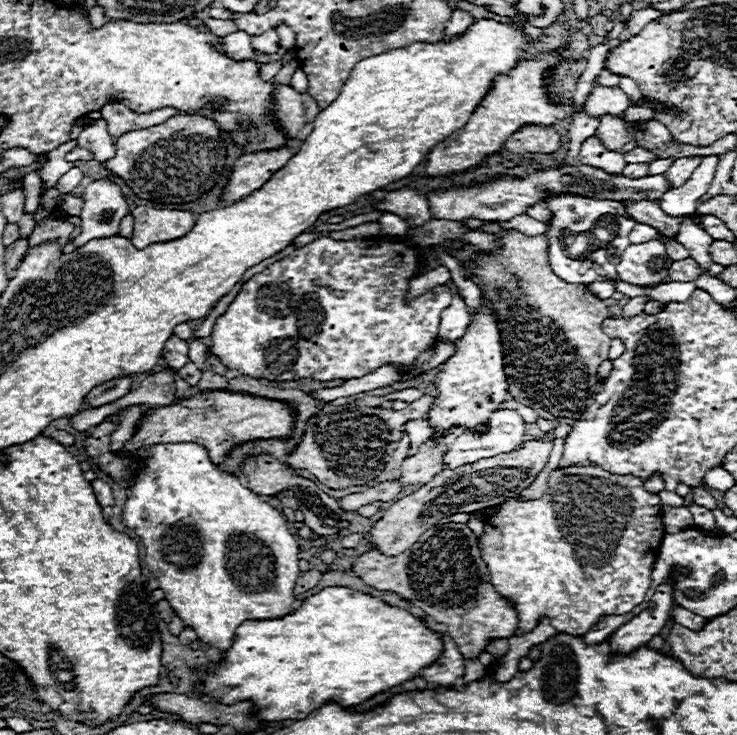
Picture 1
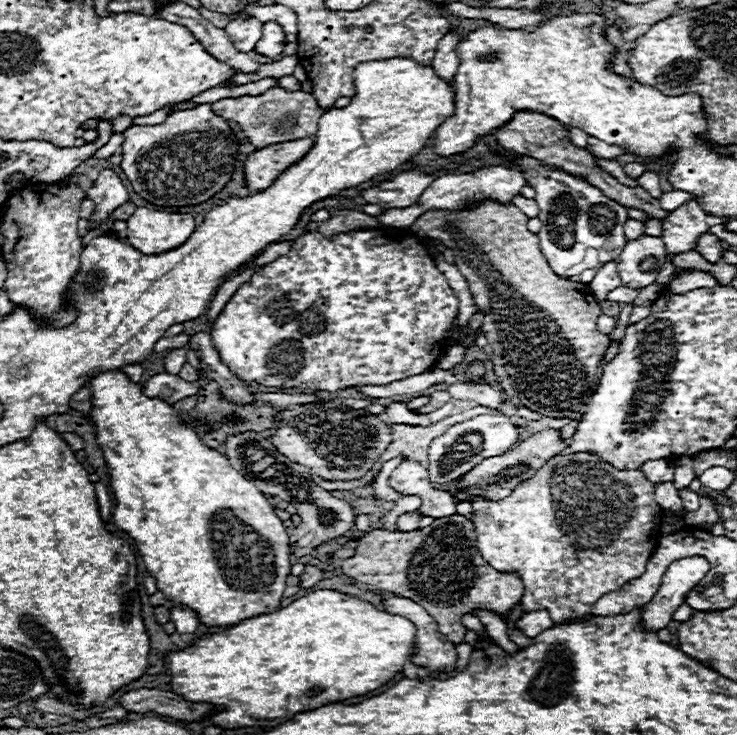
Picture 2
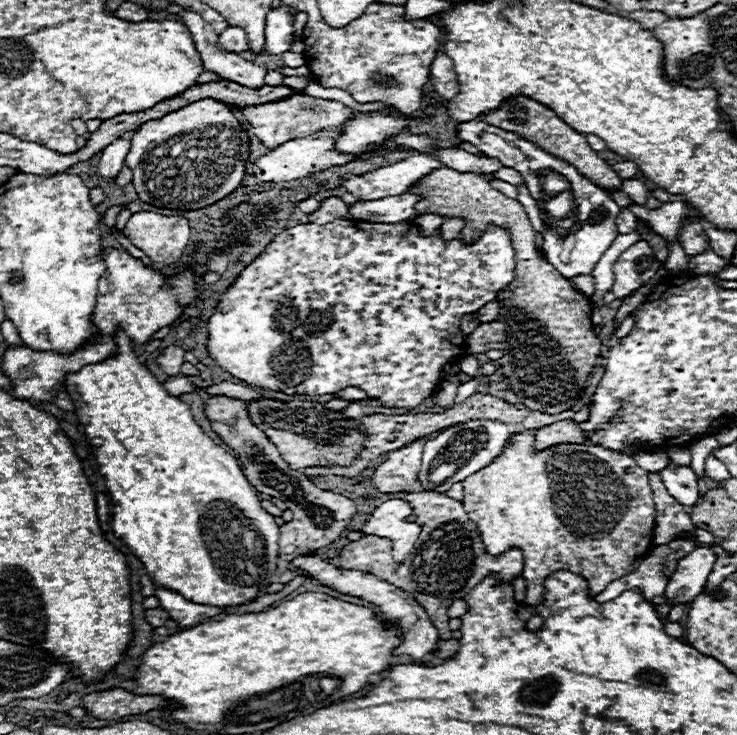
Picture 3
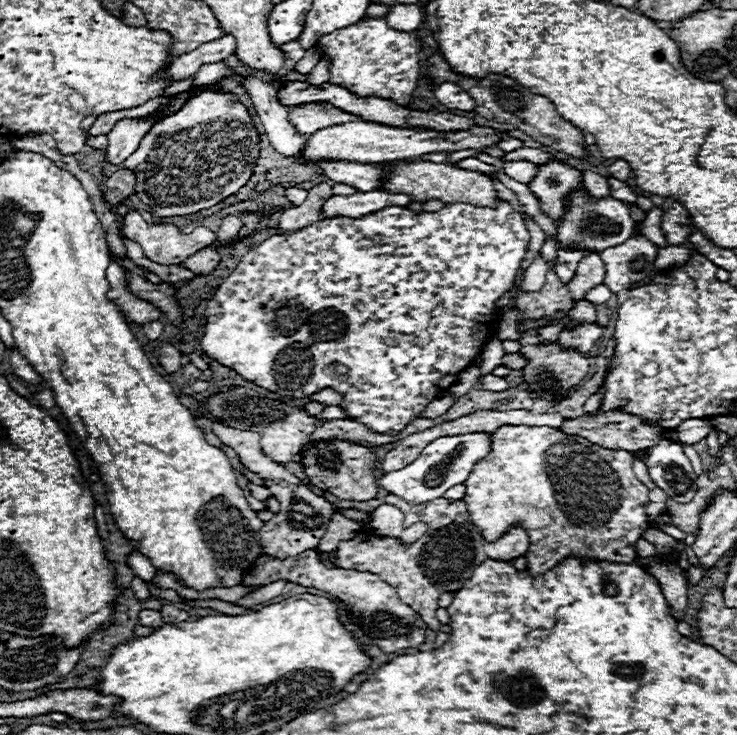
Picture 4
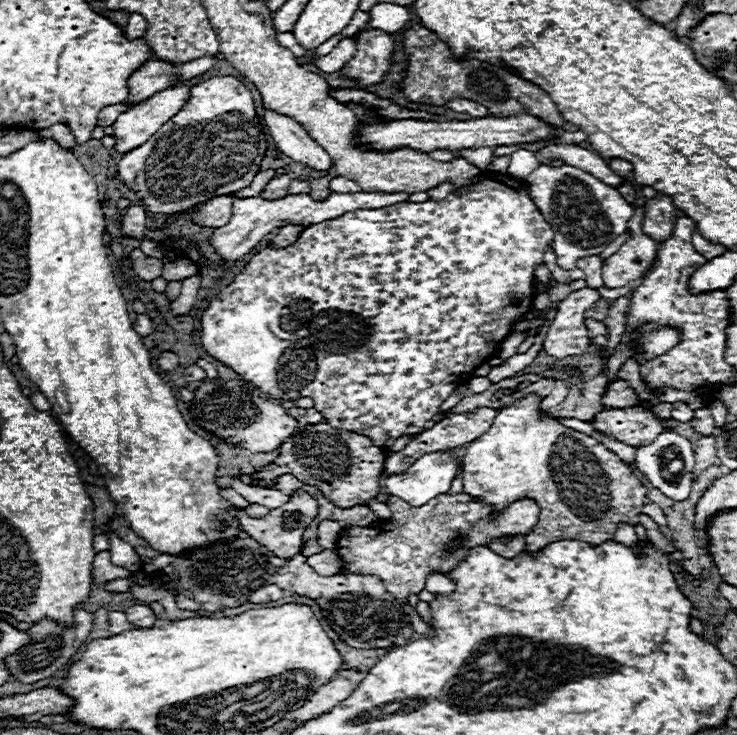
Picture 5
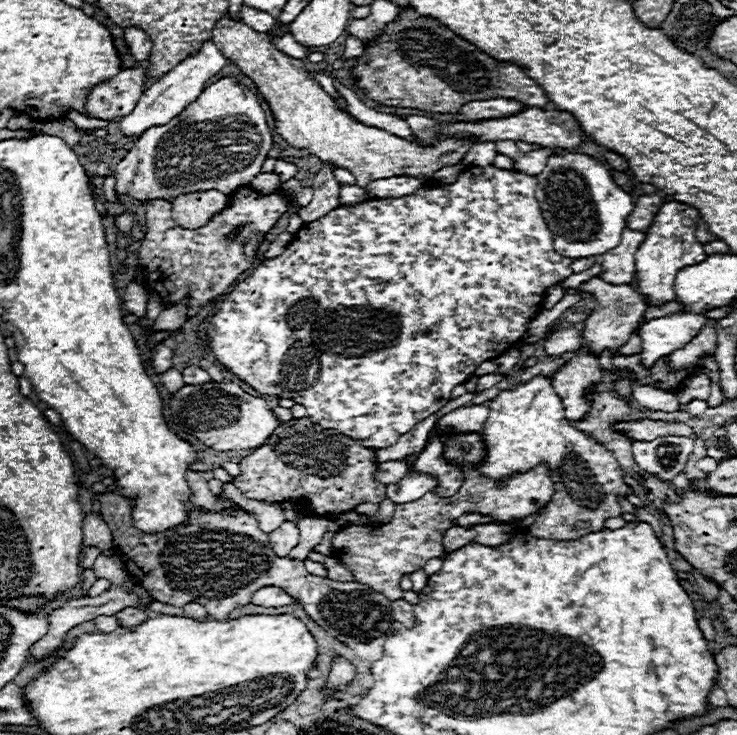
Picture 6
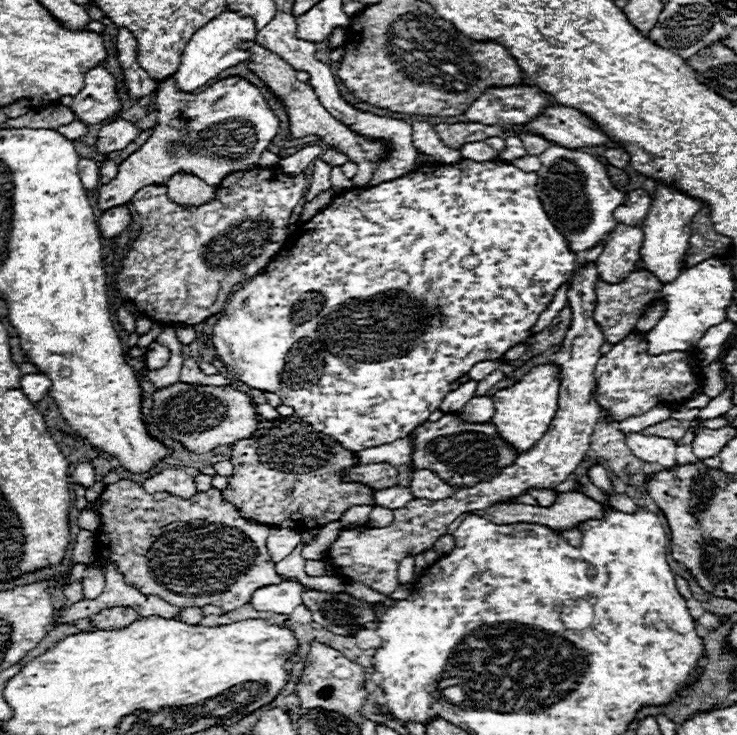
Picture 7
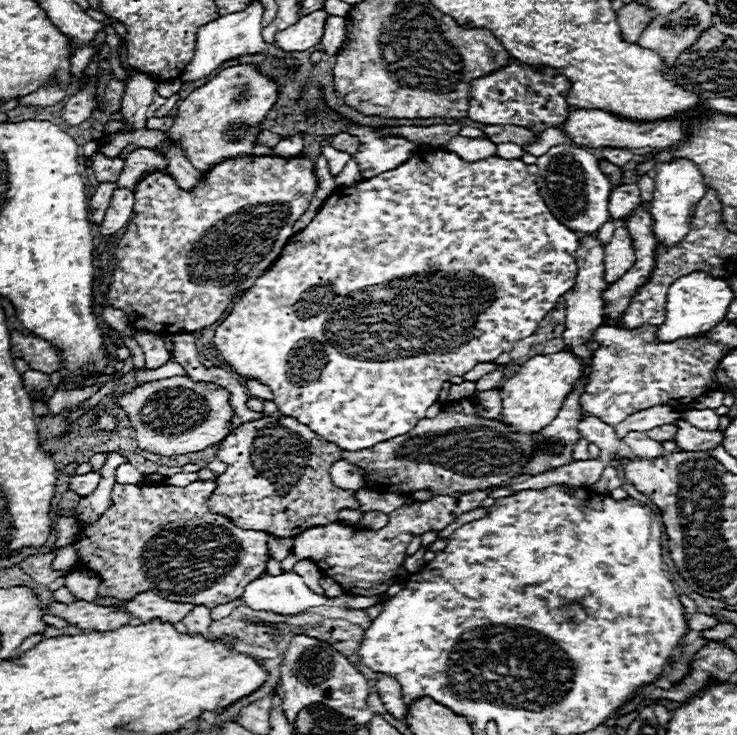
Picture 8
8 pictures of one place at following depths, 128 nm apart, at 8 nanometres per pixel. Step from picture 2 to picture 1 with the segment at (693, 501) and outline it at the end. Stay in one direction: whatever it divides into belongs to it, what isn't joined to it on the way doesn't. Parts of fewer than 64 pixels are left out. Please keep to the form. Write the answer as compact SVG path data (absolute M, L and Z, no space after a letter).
M692 504L690 512L694 516L694 526L698 526L700 530L706 530L706 532L712 532L712 534L720 534L718 528L716 528L716 520L714 520L714 516L712 516L712 512L708 508Z

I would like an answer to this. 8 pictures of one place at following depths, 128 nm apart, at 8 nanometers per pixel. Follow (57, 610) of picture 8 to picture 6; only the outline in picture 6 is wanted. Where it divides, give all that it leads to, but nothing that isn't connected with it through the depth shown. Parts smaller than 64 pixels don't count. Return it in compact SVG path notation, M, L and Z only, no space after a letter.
M124 608L118 612L118 620L120 620L120 626L126 626L126 628L132 628L132 626L138 626L142 622L146 622L150 616L146 610L142 608Z

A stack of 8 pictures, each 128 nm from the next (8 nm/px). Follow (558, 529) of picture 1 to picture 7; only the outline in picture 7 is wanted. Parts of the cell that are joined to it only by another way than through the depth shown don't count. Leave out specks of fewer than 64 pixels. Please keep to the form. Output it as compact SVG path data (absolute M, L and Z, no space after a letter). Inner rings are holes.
M538 364L528 374L524 374L520 382L516 382L514 386L504 388L504 390L500 390L500 392L496 392L492 396L492 400L494 400L494 416L492 416L490 424L496 426L500 438L504 438L504 442L510 444L518 454L528 452L548 432L550 422L556 416L556 410L558 410L558 390L560 390L560 372L558 372L558 366L556 364ZM582 522L576 524L572 530L554 530L554 532L560 534L572 546L580 546L580 542L582 542Z

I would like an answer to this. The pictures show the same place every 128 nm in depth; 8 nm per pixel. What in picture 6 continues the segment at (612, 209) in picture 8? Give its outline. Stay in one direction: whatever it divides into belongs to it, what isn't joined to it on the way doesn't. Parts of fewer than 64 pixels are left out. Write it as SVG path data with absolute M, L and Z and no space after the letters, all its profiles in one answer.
M660 192L640 196L640 198L636 200L636 208L632 210L632 216L628 216L628 228L646 232L646 230L652 226L654 216L656 216L656 212L660 210L660 206L662 206L664 202L666 202L666 198L664 198L664 194L660 194Z

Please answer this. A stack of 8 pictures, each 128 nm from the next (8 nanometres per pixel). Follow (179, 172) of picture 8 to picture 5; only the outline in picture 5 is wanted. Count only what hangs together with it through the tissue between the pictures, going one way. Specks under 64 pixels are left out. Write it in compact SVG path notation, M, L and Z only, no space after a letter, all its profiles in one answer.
M216 196L198 206L200 212L192 212L190 216L196 218L198 224L210 228L222 228L232 218L232 200L228 196Z

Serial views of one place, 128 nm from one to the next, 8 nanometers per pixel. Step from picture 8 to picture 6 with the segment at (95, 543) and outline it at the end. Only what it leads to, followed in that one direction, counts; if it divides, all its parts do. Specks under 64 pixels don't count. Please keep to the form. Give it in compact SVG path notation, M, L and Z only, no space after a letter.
M106 492L100 496L102 516L110 526L114 548L124 552L126 558L126 570L134 582L140 582L148 592L152 592L154 600L172 604L182 608L188 602L198 602L206 608L208 616L222 620L228 618L234 608L250 604L252 592L264 588L264 586L278 586L284 588L296 602L304 606L308 616L312 616L326 632L330 632L336 640L344 644L358 644L358 642L370 642L380 636L388 636L396 630L396 620L390 612L390 600L382 596L380 592L372 590L366 584L360 582L336 582L330 578L314 576L306 572L304 560L292 560L292 558L280 558L272 552L268 544L268 534L262 532L256 524L256 518L242 508L236 514L222 516L216 512L206 510L192 510L190 524L180 524L172 530L158 532L158 534L144 534L140 532L132 522L132 506L130 500L120 496L118 492Z

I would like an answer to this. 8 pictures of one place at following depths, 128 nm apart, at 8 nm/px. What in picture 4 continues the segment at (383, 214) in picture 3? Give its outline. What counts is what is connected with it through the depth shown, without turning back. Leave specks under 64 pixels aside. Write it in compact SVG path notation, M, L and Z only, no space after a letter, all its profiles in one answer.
M356 192L352 196L332 196L324 204L324 216L366 216L370 212L378 212L382 208L400 206L408 208L412 198L408 194L392 194L392 192Z

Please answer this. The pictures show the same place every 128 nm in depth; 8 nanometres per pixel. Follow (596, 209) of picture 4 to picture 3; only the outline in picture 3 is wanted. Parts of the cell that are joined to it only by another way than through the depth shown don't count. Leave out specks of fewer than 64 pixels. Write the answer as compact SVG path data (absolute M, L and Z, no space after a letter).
M622 208L620 216L618 216L618 232L620 234L630 234L636 228L636 222L638 222L638 218L628 208Z

